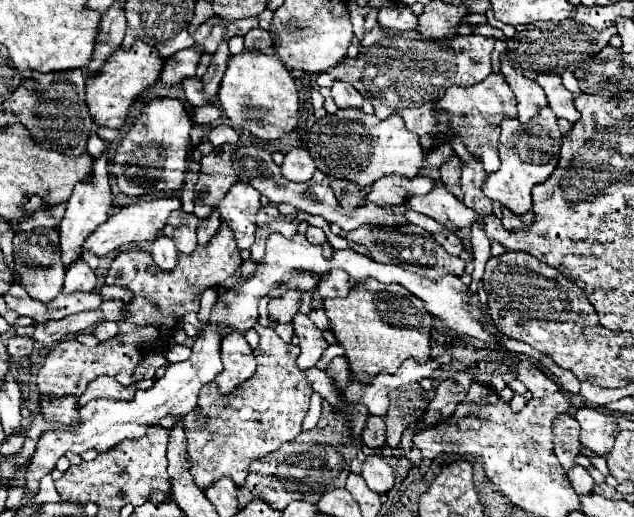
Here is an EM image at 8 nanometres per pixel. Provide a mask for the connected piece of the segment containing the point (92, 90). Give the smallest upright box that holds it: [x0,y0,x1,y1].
[85,40,165,128]

